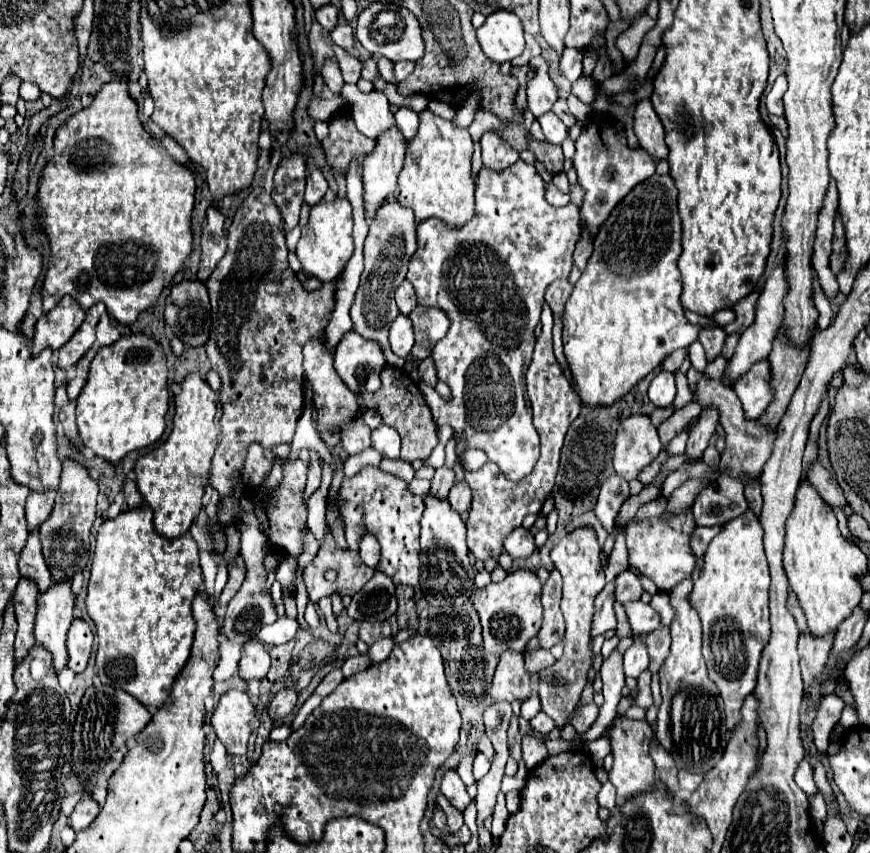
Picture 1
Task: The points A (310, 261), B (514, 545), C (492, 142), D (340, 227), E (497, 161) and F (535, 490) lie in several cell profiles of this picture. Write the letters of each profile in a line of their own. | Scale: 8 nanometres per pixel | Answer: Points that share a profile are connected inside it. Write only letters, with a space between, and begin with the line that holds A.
A D
B
C E
F

